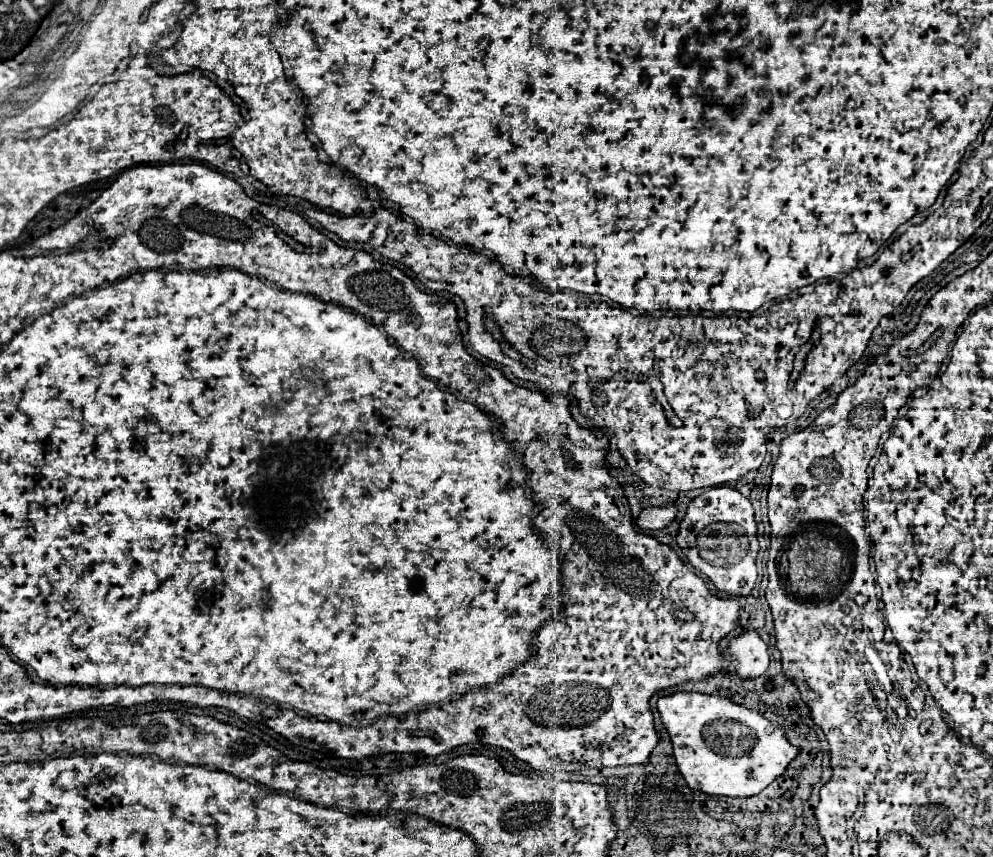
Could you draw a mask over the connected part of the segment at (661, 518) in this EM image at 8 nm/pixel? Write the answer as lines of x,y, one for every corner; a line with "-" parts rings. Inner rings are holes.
649,506
649,508
643,508
639,518
637,518
637,526
641,530
659,530
659,528
665,528
673,518
675,518
675,508
669,506
669,508
655,508
655,506

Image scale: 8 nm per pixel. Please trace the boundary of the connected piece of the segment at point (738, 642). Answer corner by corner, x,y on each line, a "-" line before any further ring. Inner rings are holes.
745,630
737,638
729,640
727,652
737,662
735,674
743,680
759,678
769,668
767,644
761,640
757,630

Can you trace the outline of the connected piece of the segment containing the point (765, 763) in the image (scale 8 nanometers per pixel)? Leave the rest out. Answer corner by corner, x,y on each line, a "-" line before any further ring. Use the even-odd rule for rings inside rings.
673,692
657,700
657,710
671,736
673,754
675,754
681,776
685,778
689,788
705,792
705,794
741,796
741,798
755,796
765,786
769,786
775,778
779,778
785,772
787,764
799,752
799,748
787,742
783,730
771,724
769,720
765,720
759,712
743,708
721,696
709,696
699,692

